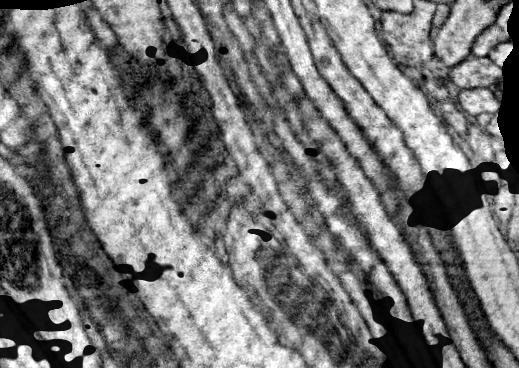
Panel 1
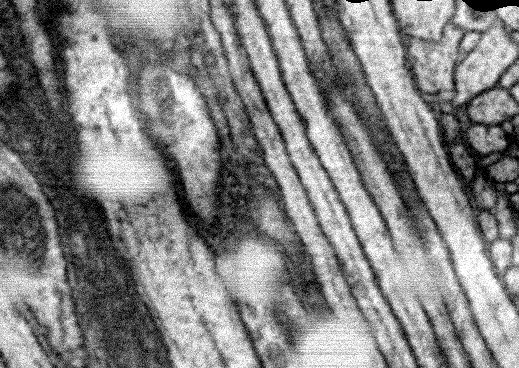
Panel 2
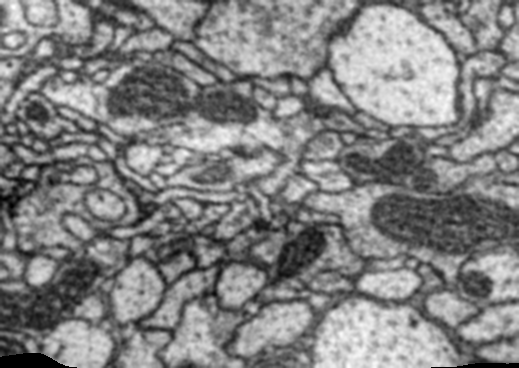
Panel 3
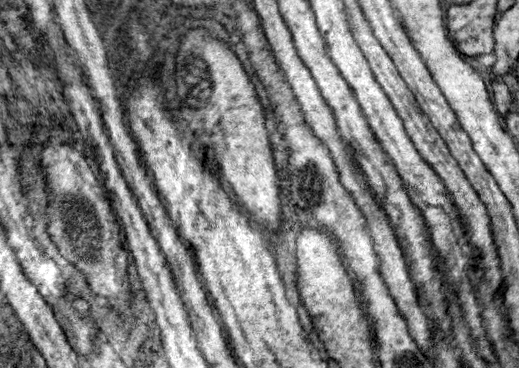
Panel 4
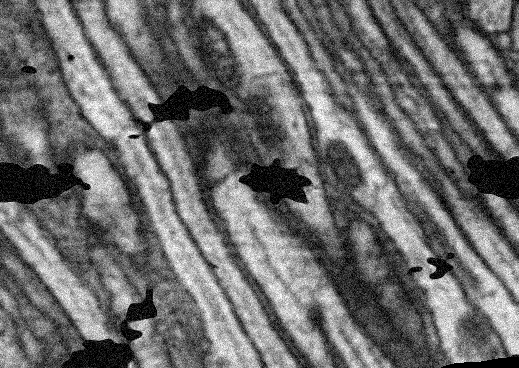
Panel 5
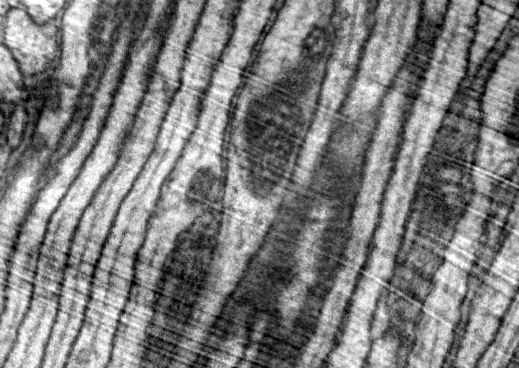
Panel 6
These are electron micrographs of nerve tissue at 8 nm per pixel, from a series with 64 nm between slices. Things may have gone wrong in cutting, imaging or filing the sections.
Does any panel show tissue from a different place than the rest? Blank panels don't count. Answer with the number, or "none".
3

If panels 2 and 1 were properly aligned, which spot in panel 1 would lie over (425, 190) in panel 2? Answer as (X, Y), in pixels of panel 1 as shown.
(424, 157)

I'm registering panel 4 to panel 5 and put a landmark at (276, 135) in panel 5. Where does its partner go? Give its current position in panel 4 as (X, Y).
(232, 154)

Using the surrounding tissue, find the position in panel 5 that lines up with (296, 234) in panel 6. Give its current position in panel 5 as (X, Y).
(266, 224)

